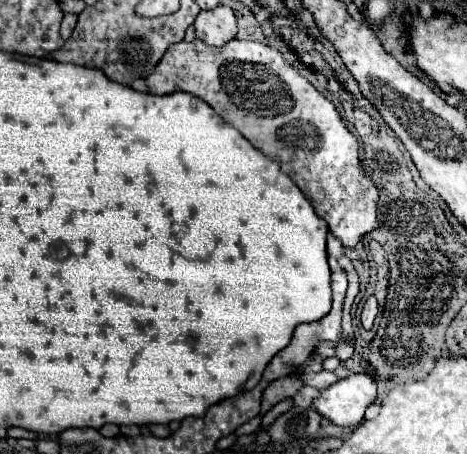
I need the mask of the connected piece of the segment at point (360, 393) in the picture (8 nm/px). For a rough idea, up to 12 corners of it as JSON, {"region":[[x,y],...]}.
{"region":[[367,373],[323,389],[313,407],[331,423],[357,427],[377,399]]}

